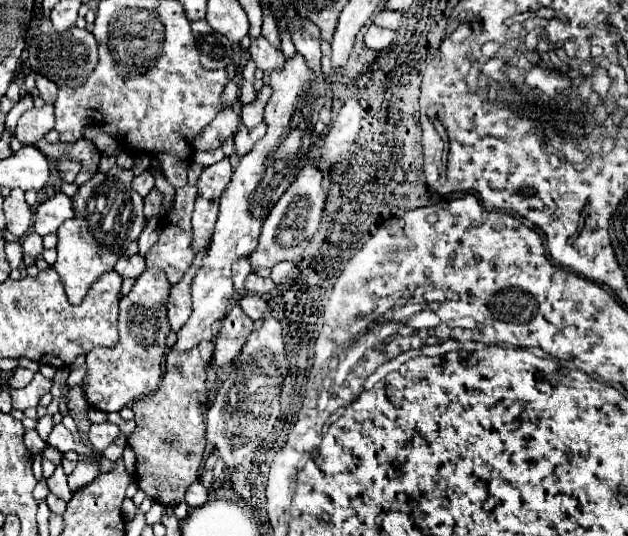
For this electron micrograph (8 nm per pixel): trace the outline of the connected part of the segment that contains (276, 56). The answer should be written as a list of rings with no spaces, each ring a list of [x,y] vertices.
[[[262,35],[250,43],[250,55],[252,55],[252,61],[258,65],[258,69],[264,73],[280,71],[280,67],[284,67],[284,61],[286,61],[282,51],[272,47]]]

